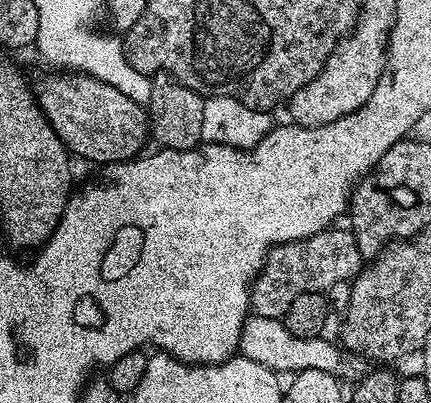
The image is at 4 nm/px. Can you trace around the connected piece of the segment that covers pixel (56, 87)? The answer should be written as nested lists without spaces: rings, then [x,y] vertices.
[[[58,73],[48,75],[40,84],[35,84],[34,94],[36,102],[39,103],[42,113],[50,121],[50,125],[58,133],[58,137],[64,142],[73,156],[81,155],[92,163],[114,163],[129,162],[145,150],[144,142],[149,142],[150,132],[148,130],[148,112],[145,104],[138,99],[126,97],[114,85],[106,85],[106,81],[98,81],[93,75],[83,73],[66,73],[61,78]]]

